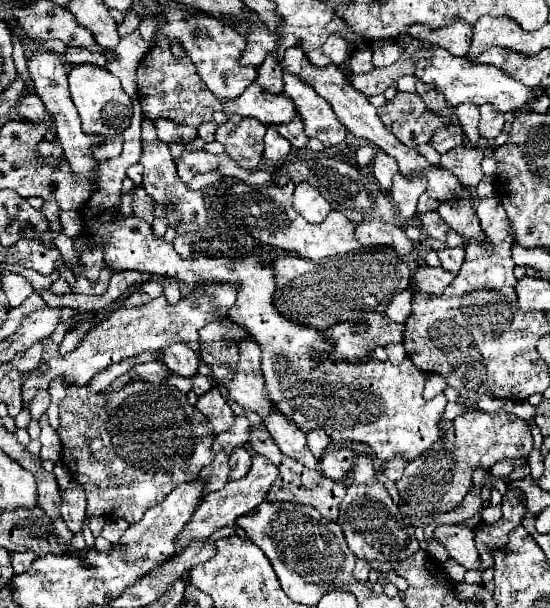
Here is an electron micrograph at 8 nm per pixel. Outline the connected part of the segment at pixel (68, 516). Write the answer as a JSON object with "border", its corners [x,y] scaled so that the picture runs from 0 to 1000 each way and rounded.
{"border":[[[127,793],[127,799],[113,813],[113,832],[109,832],[113,852],[127,875],[149,875],[153,855],[156,855],[156,816],[149,799],[138,799]]]}

